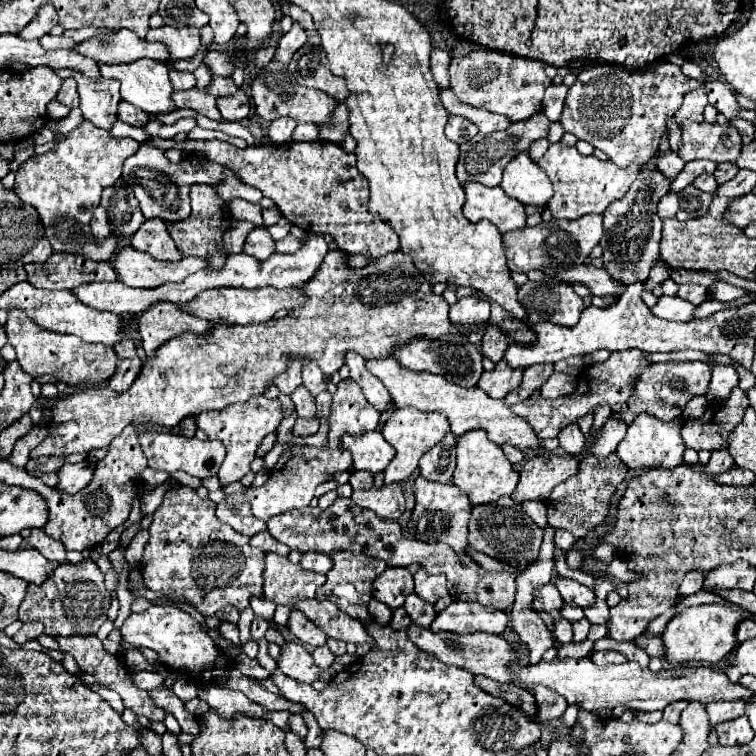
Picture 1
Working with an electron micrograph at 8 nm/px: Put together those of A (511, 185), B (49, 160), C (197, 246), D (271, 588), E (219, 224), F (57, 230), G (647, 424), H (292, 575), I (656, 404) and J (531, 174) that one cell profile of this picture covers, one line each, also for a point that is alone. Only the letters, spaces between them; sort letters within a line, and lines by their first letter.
A J
B F
C E
D H
G
I

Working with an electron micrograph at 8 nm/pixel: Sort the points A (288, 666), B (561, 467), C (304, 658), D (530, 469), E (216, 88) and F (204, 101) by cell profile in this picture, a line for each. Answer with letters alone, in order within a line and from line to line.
A C
B D
E
F

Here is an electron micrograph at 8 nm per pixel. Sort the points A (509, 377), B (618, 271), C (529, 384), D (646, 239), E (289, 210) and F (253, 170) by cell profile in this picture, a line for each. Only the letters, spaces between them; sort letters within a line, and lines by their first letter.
A
B D
C
E F

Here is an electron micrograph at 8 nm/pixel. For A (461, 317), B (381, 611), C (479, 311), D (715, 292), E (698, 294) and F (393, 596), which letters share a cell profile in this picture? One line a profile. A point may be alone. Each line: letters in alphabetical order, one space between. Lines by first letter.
A C
B
D
E
F

